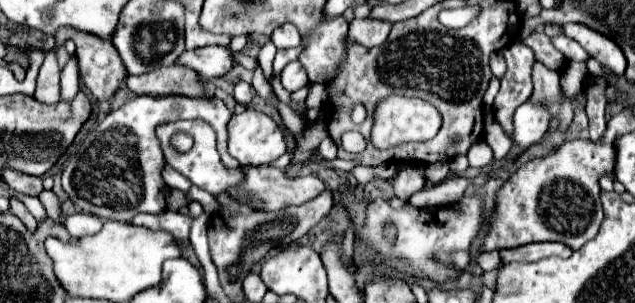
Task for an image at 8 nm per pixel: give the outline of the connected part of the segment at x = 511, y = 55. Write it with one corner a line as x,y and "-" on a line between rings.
513,42
503,48
503,56
507,62
507,72
501,78
501,90
493,102
493,114
503,130
511,134
511,118
515,108
521,106
533,90
531,66
535,64
535,54
529,46
523,46
523,42

